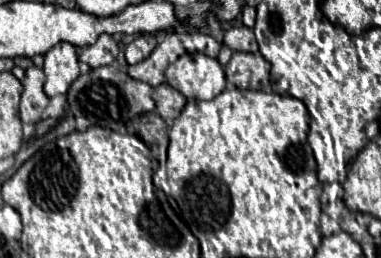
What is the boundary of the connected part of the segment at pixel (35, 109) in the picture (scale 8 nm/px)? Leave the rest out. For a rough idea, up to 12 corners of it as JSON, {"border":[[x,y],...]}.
{"border":[[36,66],[22,80],[20,120],[36,124],[50,102],[44,72]]}

